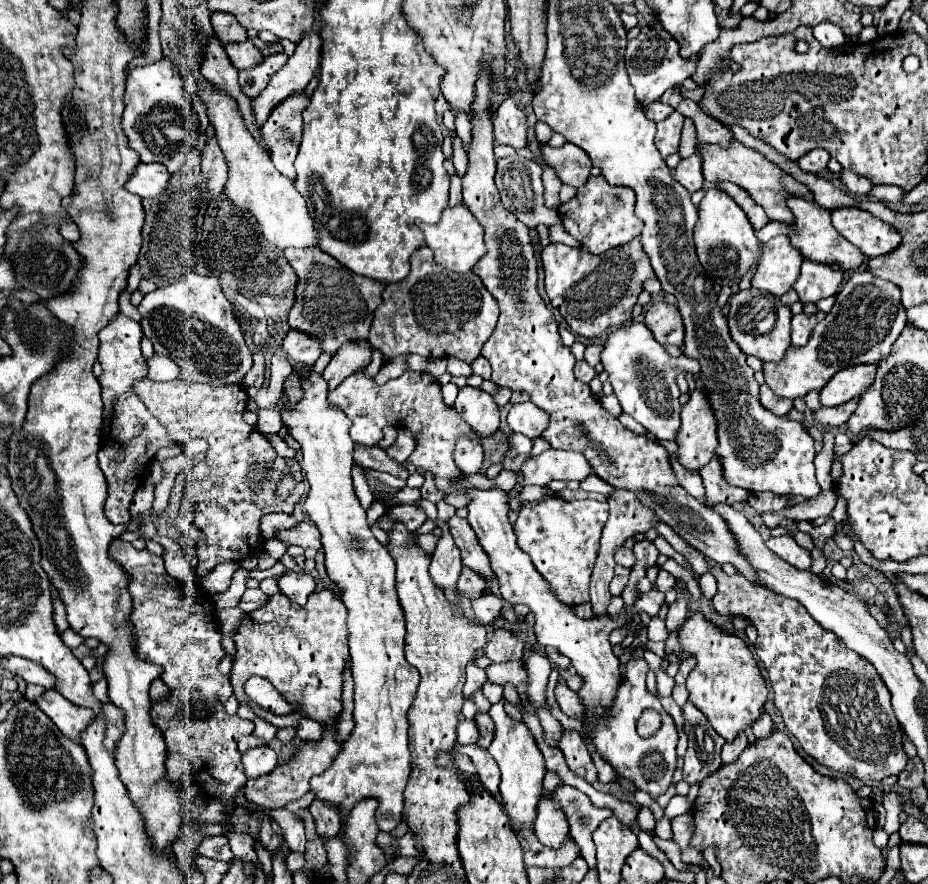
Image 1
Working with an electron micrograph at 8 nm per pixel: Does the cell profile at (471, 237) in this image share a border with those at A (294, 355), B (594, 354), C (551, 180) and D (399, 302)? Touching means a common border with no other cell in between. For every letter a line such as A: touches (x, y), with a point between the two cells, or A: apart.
A: apart
B: apart
C: apart
D: touches (441, 265)

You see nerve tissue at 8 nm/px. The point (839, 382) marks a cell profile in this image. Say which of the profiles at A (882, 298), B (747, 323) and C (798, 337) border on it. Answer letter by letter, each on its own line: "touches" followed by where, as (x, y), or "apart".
A: touches (843, 369)
B: apart
C: apart

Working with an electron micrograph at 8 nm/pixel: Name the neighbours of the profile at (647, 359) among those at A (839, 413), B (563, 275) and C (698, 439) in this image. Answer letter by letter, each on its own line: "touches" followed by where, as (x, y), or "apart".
A: apart
B: touches (621, 325)
C: touches (680, 424)

